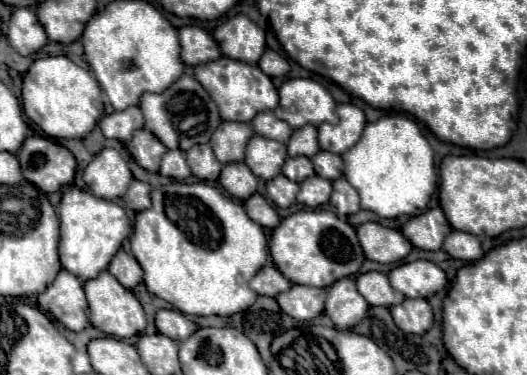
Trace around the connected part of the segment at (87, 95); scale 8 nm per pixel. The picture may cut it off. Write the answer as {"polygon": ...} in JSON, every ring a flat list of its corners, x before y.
{"polygon":[[44,57,36,59,24,73,22,107,28,119,32,119,52,139,84,139,102,117,102,89,88,69,78,67,68,57]]}

